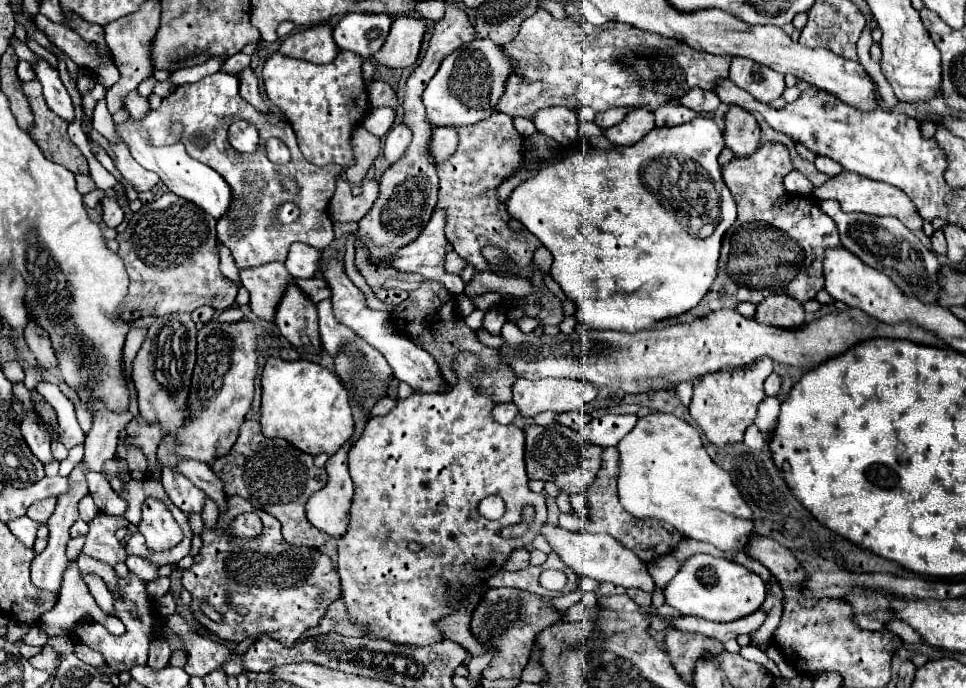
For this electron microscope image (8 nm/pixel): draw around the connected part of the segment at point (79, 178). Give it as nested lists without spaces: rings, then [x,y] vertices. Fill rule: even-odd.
[[[76,175],[76,187],[77,190],[82,194],[85,195],[97,188],[95,182],[92,180],[90,176],[86,175]]]

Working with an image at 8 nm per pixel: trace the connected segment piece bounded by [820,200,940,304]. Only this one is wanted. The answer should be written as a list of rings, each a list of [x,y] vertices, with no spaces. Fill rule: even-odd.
[[[822,200],[820,208],[832,216],[832,220],[838,224],[838,232],[840,232],[840,240],[844,244],[846,250],[852,250],[852,254],[856,254],[866,266],[872,266],[884,274],[888,274],[888,278],[892,278],[896,282],[896,286],[900,286],[902,290],[906,290],[906,294],[912,294],[916,298],[920,298],[922,302],[928,304],[936,304],[940,286],[938,286],[938,258],[932,250],[928,250],[898,218],[892,216],[868,216],[868,214],[848,214],[840,208],[840,204],[836,200]]]

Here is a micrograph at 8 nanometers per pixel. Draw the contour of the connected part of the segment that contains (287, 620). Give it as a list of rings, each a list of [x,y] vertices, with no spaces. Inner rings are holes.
[[[240,496],[230,498],[230,510],[220,514],[216,530],[204,530],[200,556],[202,562],[184,572],[182,586],[192,594],[190,610],[196,622],[224,642],[240,644],[250,636],[282,632],[282,644],[292,646],[302,632],[320,624],[328,606],[340,596],[340,578],[332,560],[316,548],[290,546],[282,536],[280,522],[264,510],[256,510]],[[242,512],[258,512],[264,524],[260,536],[228,536],[228,526]],[[228,594],[232,594],[232,602],[226,602]],[[202,600],[208,600],[222,614],[220,622],[212,622],[200,612]],[[234,606],[246,606],[248,614],[240,616]]]

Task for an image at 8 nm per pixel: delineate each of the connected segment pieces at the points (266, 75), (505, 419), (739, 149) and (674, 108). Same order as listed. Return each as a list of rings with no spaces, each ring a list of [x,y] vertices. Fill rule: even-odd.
[[[340,50],[338,56],[330,64],[312,64],[306,60],[298,60],[298,58],[290,58],[280,52],[274,52],[264,64],[262,78],[264,78],[264,90],[270,98],[270,102],[284,112],[290,126],[294,128],[294,132],[298,136],[298,146],[300,146],[304,158],[316,166],[336,162],[336,164],[348,168],[354,160],[354,152],[352,152],[352,144],[350,144],[352,132],[370,114],[370,100],[368,100],[368,92],[366,92],[364,80],[362,80],[362,58],[348,50]]]
[[[512,402],[510,404],[496,404],[492,408],[492,412],[490,412],[492,420],[496,420],[500,424],[512,424],[512,420],[514,420],[516,414],[518,414],[518,410],[516,410],[516,406]]]
[[[732,106],[726,114],[726,128],[724,128],[726,148],[734,152],[734,156],[750,156],[760,146],[760,126],[756,118],[740,106]]]
[[[664,104],[658,110],[654,110],[656,116],[656,126],[678,126],[690,122],[696,112],[684,108],[682,104]]]

